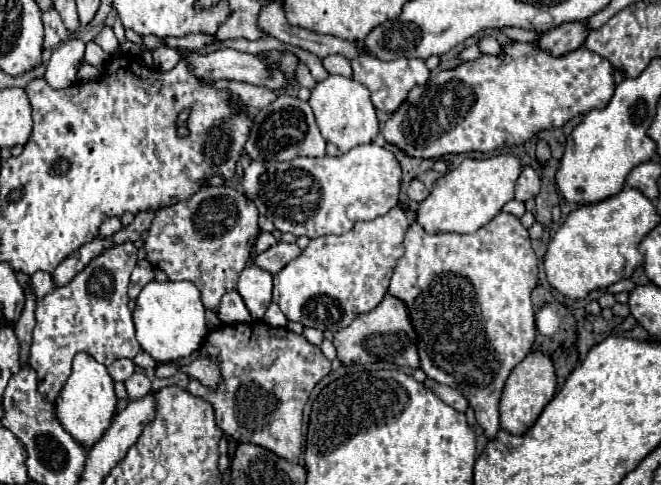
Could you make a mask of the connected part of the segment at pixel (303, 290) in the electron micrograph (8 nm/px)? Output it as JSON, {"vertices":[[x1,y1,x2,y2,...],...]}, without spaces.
{"vertices":[[400,206,392,208,388,214,378,216,372,222,356,222,354,228,346,234,340,236,320,236,310,240,310,246,306,250,300,252,298,258,294,258,288,266,284,266,276,276,274,276,274,298,272,302,276,302,280,306,280,310,284,312,284,316,292,322,300,322,302,326,310,326,310,328,318,328,322,332,336,332,342,330,346,326,350,326,350,322,364,314,374,310,390,284,390,276,392,270,396,268,398,260,402,258,404,252,404,234,408,230,410,222,404,214,404,210]]}

